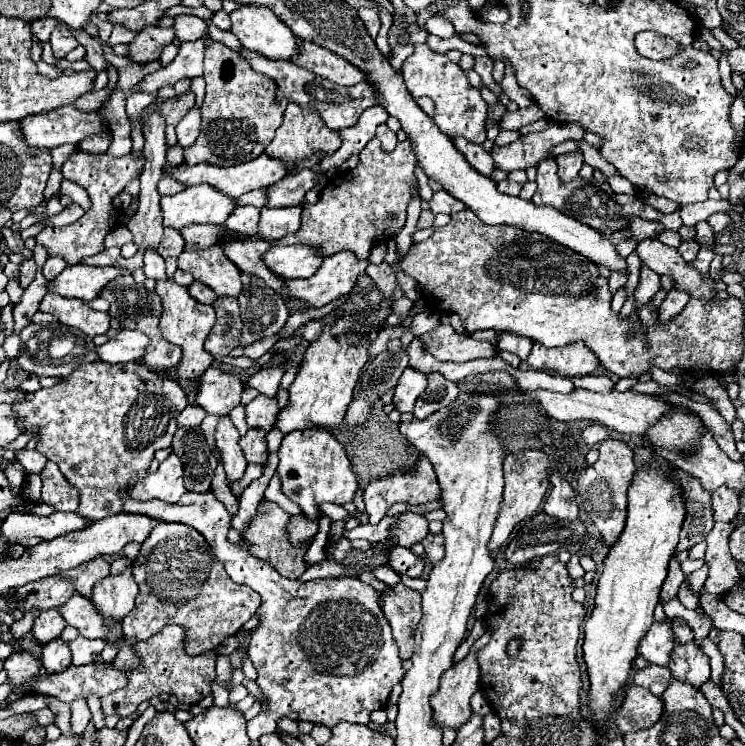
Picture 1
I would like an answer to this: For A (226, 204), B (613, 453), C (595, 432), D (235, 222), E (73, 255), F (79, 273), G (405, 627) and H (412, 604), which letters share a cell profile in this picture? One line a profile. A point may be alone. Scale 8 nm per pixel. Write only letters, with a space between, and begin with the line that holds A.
A
B
C
D
E
F
G H

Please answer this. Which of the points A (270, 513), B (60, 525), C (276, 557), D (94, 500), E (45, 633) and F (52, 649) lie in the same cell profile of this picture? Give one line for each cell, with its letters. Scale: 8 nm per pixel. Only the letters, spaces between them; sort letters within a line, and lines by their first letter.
A C
B
D
E
F

